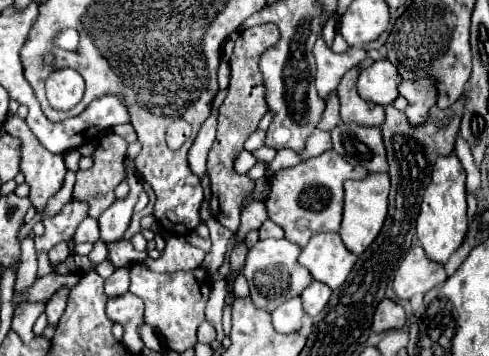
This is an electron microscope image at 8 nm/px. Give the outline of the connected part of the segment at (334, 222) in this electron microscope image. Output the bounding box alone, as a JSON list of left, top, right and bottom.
[266,149,368,247]

